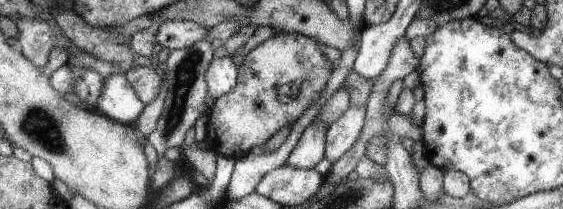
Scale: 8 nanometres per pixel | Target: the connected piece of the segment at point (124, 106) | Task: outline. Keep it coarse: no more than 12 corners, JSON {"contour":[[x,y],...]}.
{"contour":[[124,74],[107,77],[96,109],[134,125],[143,101]]}

